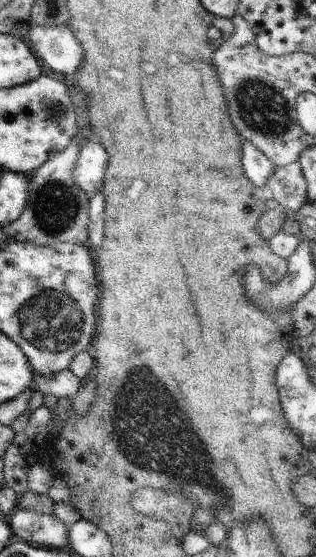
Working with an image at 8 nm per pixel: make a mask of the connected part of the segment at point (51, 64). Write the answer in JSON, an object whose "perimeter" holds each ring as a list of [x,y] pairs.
{"perimeter":[[[32,25],[26,41],[34,55],[52,75],[76,73],[82,65],[82,45],[74,37],[74,33],[64,25]]]}

